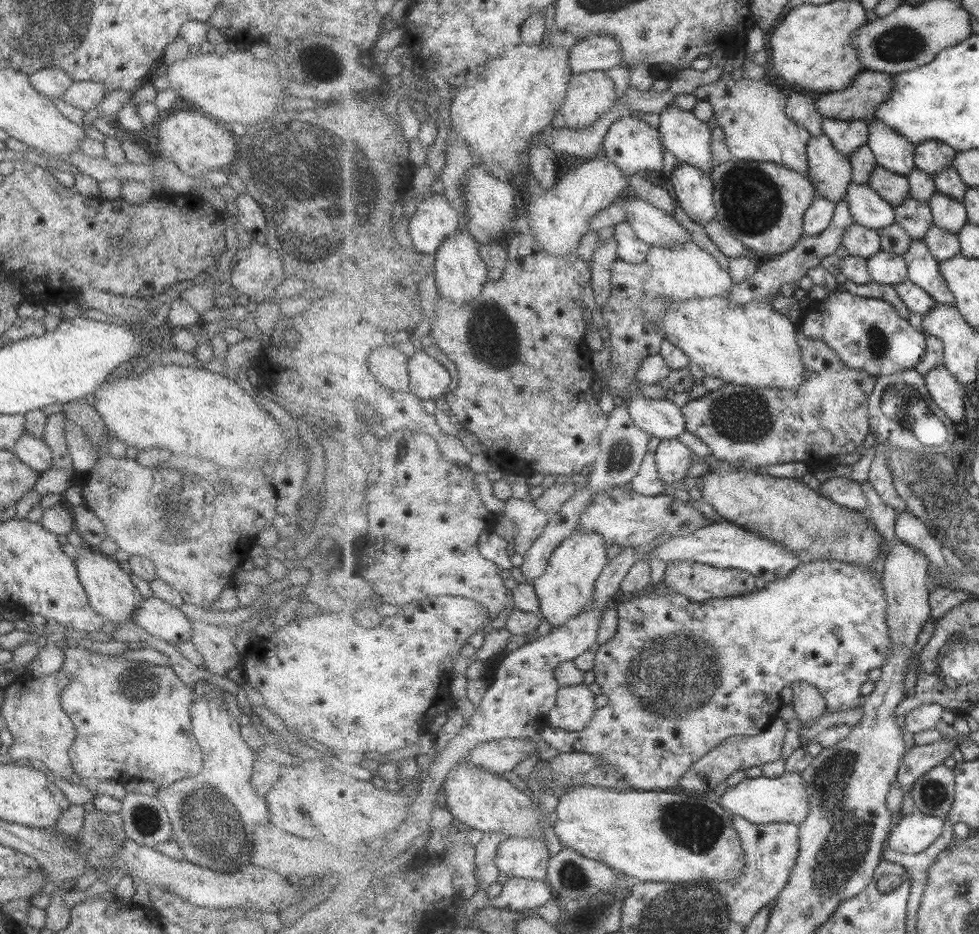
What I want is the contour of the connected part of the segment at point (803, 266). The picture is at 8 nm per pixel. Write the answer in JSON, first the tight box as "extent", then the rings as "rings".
{"extent":[727,200,855,305],"rings":[[[844,200],[837,203],[832,223],[822,233],[819,233],[817,236],[807,236],[804,234],[793,250],[777,255],[775,259],[761,261],[757,272],[750,279],[735,284],[732,293],[727,299],[734,302],[734,305],[748,305],[753,301],[770,301],[769,296],[779,296],[781,286],[797,282],[803,276],[808,276],[810,270],[821,265],[824,258],[837,252],[837,248],[842,245],[845,231],[849,228],[850,224],[855,223],[849,203]]]}

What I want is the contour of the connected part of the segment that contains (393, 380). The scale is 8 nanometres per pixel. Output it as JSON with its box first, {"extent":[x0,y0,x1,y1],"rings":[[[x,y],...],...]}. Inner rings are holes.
{"extent":[370,344,410,392],"rings":[[[394,344],[380,346],[370,354],[371,373],[382,385],[395,392],[410,392],[409,361],[407,354]]]}

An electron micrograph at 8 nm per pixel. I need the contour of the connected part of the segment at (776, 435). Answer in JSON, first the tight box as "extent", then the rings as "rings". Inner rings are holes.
{"extent":[681,333,878,470],"rings":[[[798,333],[798,343],[802,350],[806,379],[802,387],[793,390],[755,388],[725,382],[717,390],[692,399],[681,406],[681,414],[686,418],[686,430],[699,437],[715,458],[732,466],[752,470],[764,470],[765,466],[802,462],[809,458],[829,458],[841,454],[853,454],[865,442],[870,429],[870,396],[878,377],[867,371],[855,370],[839,356],[839,353],[823,339],[808,337]]]}

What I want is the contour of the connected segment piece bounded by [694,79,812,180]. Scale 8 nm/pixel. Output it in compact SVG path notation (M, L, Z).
M742 79L738 82L733 80L721 80L713 84L700 87L694 92L701 101L707 101L712 106L714 117L717 126L719 126L725 134L725 143L732 158L761 161L761 162L776 162L784 167L791 167L801 174L805 174L809 180L809 162L808 162L808 142L812 137L810 130L807 127L795 124L786 114L788 98L783 94L783 90L767 82L755 82L755 80Z

